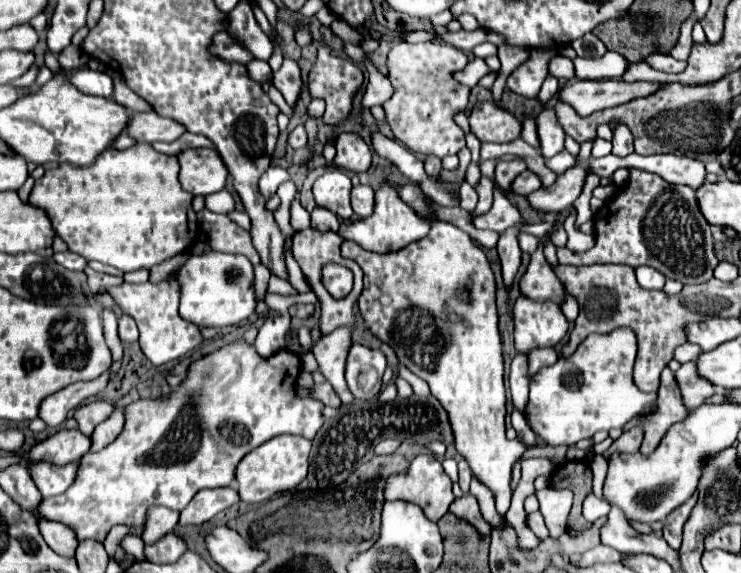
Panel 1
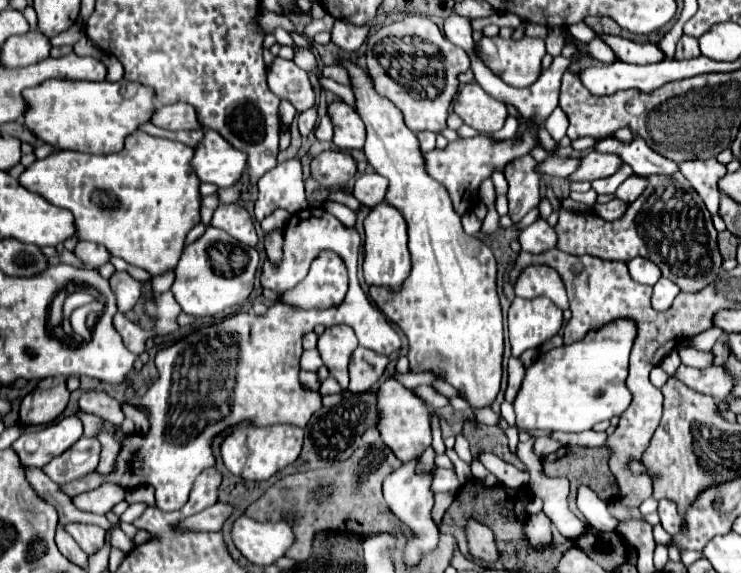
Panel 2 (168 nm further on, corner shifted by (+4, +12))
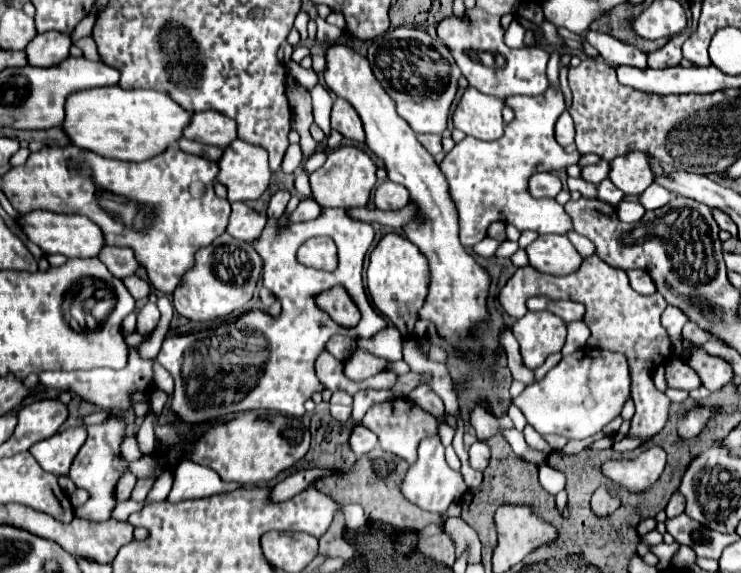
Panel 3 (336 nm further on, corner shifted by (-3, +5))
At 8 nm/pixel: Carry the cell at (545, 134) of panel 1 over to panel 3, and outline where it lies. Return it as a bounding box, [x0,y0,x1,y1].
[556,111,574,147]

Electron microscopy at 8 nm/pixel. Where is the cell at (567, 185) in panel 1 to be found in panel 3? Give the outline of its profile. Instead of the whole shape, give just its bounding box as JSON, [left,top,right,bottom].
[612,151,656,195]

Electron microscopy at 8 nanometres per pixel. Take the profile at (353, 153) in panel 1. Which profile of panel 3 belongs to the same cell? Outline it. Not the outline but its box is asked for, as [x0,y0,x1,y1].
[332,97,364,141]

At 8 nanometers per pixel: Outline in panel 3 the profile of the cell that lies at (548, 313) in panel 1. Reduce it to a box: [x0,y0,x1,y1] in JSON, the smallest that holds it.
[512,311,566,369]

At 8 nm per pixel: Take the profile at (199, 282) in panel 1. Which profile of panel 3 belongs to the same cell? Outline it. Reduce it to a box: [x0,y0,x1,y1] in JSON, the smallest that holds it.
[174,233,262,321]

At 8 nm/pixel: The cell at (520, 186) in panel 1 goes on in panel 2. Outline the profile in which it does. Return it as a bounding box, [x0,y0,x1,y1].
[537,156,579,178]

